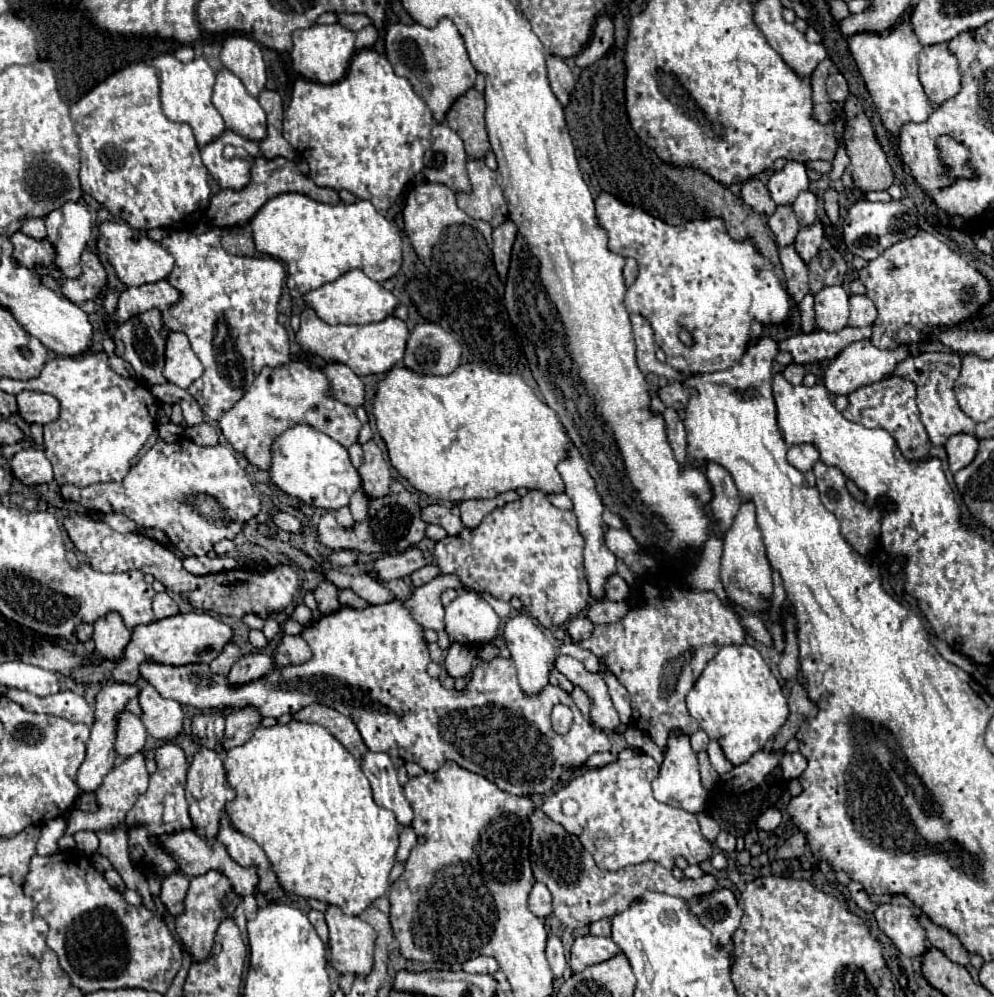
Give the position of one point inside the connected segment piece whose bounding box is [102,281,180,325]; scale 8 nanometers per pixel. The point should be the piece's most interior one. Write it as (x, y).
(133, 300)

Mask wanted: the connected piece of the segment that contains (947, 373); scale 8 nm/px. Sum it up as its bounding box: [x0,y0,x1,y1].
[894,353,976,445]

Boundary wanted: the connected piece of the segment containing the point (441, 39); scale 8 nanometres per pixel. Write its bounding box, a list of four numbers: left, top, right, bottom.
[384,19,478,123]

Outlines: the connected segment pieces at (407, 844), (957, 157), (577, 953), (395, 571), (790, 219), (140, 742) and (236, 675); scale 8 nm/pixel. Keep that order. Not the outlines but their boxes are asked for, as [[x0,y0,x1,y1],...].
[[396,825,416,861],[938,137,972,177],[570,937,618,973],[374,547,428,581],[768,205,800,247],[116,711,146,757],[228,651,272,685]]

